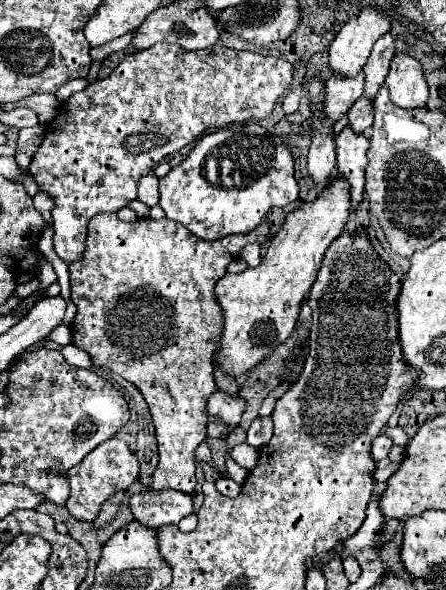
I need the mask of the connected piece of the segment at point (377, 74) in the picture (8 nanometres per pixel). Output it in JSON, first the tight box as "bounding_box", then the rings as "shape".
{"bounding_box":[364,34,394,98],"shape":[[[384,34],[372,48],[372,54],[364,66],[364,74],[366,74],[366,88],[364,88],[364,96],[374,98],[378,88],[384,84],[390,62],[394,58],[394,36],[392,34]]]}

